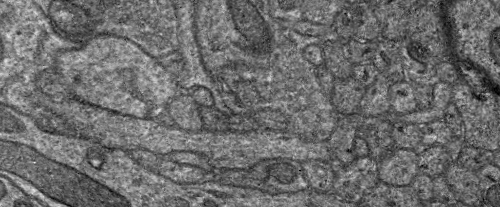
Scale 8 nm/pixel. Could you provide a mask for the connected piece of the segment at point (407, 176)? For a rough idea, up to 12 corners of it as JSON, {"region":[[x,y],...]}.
{"region":[[394,148],[378,161],[379,181],[411,185],[418,150]]}

